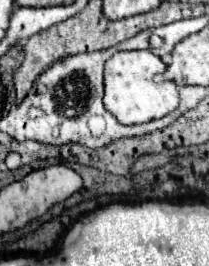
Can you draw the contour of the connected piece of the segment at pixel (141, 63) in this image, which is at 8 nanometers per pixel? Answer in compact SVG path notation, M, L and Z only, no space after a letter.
M120 51L106 61L104 69L104 107L124 125L148 123L152 119L162 119L178 107L178 87L172 81L160 81L158 75L166 71L166 65L152 51Z

